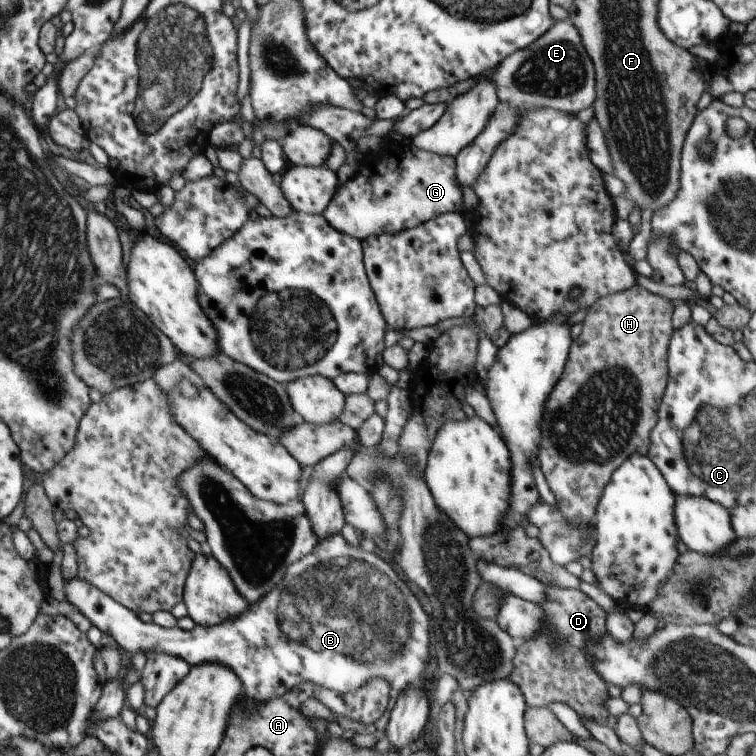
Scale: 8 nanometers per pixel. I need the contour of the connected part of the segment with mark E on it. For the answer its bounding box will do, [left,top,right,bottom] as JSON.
[487,20,596,115]

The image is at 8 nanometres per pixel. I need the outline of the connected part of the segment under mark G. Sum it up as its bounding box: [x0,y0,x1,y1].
[322,143,466,241]

